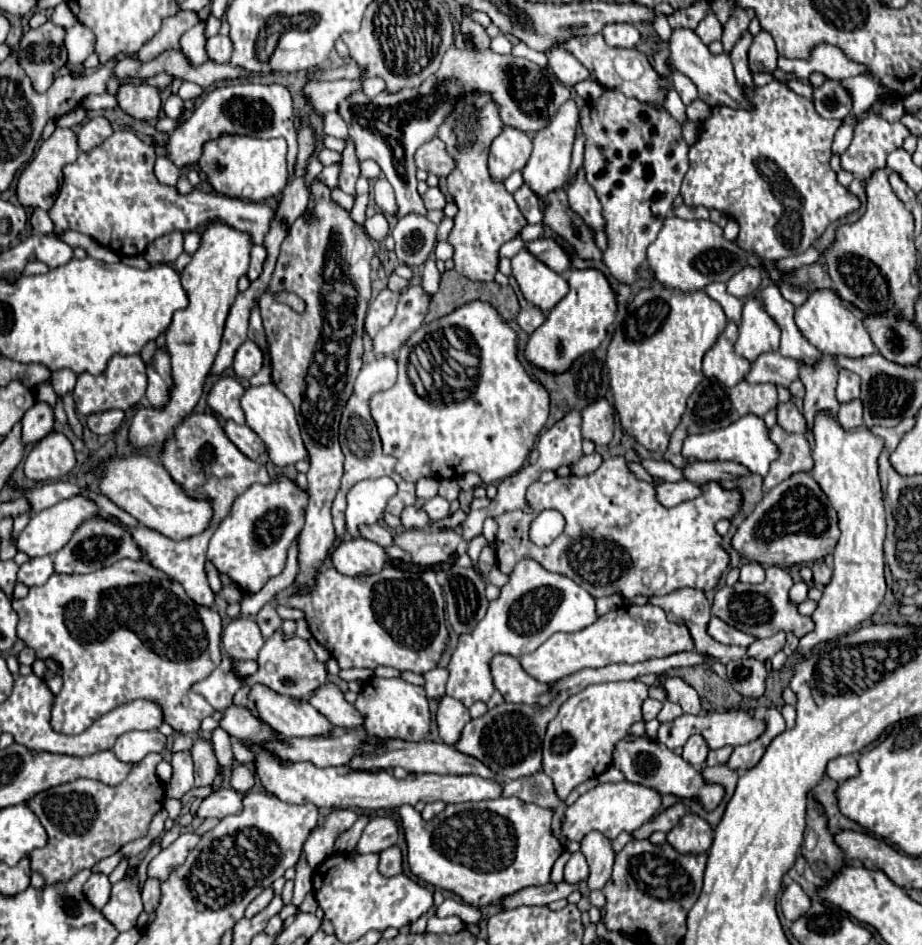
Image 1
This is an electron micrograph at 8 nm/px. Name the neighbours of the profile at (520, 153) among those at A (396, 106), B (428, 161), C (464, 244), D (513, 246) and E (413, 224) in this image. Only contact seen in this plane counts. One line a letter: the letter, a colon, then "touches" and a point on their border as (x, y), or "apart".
A: touches (518, 130)
B: apart
C: touches (487, 159)
D: apart
E: apart

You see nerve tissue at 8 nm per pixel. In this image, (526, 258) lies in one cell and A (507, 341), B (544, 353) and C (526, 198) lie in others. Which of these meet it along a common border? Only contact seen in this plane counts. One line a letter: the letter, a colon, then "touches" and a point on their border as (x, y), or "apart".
A: apart
B: touches (561, 298)
C: apart

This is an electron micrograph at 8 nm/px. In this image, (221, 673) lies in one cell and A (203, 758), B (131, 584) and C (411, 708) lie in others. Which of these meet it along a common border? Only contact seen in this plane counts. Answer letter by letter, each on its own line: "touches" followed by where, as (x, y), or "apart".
A: apart
B: touches (201, 680)
C: apart

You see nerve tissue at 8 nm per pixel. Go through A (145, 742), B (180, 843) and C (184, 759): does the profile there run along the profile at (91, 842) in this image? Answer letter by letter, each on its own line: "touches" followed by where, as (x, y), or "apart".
A: touches (148, 754)
B: apart
C: touches (163, 790)

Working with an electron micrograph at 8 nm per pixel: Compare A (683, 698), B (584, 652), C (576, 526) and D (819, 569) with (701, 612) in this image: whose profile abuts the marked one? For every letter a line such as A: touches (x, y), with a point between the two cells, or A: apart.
A: apart
B: touches (675, 622)
C: touches (676, 590)
D: apart

